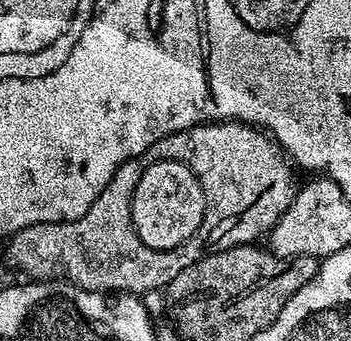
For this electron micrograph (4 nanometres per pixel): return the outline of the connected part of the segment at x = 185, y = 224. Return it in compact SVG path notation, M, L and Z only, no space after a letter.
M157 161L144 170L132 194L132 224L143 244L153 251L184 246L195 235L205 215L204 188L189 166L179 161Z

